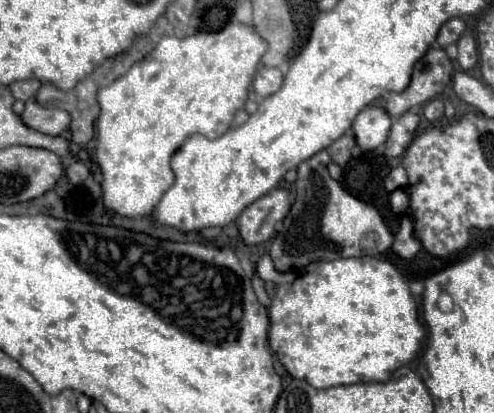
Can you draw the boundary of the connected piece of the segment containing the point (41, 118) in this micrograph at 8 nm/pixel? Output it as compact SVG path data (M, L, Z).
M35 100L25 102L25 110L21 114L21 120L25 126L47 134L47 136L59 136L67 130L69 126L69 114L59 108L43 108Z

